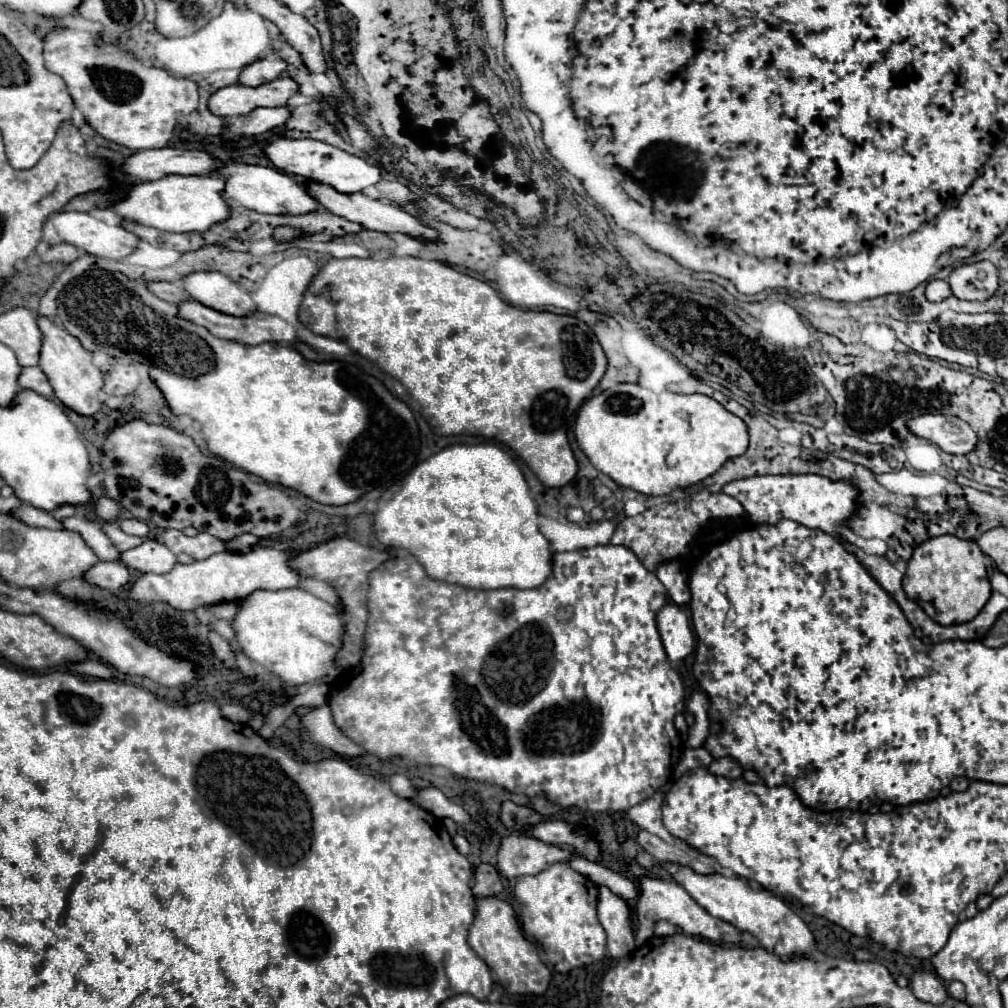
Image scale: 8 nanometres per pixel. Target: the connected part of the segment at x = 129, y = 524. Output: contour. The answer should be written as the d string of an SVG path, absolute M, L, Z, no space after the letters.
M124 518L124 520L118 520L118 526L126 532L126 534L132 534L132 536L146 536L148 534L148 524L144 520L138 520L138 518Z

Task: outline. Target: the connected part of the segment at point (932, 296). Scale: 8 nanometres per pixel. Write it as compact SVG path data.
M930 280L926 284L926 298L930 302L940 302L940 300L946 300L948 296L952 296L952 290L950 290L948 282L944 282L944 280Z

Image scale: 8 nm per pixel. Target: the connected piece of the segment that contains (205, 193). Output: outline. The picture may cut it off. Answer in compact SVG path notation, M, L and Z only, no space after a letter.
M170 174L154 182L142 182L130 186L126 198L108 206L108 210L120 214L124 220L166 232L204 232L214 222L222 222L228 218L228 204L220 196L222 188L224 188L222 176Z

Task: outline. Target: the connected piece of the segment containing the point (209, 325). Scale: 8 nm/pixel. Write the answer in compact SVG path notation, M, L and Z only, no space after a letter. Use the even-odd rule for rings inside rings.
M186 300L178 304L178 316L194 322L198 326L204 326L210 334L224 338L224 340L234 340L240 344L262 344L262 342L294 342L296 340L296 328L292 324L288 324L286 320L272 316L272 314L264 314L264 312L252 312L248 316L230 316L224 312L218 312L214 308L208 308L196 300Z

